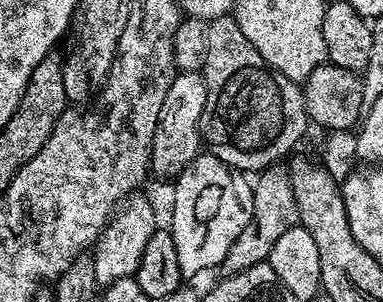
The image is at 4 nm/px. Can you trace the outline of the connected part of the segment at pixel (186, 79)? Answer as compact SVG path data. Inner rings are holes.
M178 71L172 85L164 97L164 105L160 105L160 121L156 125L156 137L152 137L152 153L150 154L150 171L162 179L173 180L182 174L189 163L194 162L203 150L200 121L206 104L206 78L201 71Z

